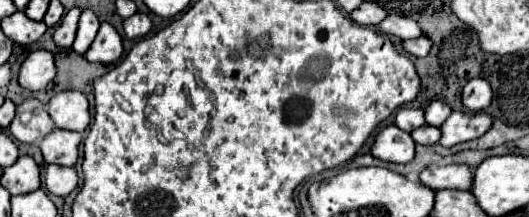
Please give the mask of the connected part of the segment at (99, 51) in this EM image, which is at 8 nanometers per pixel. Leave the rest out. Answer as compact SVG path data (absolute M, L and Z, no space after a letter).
M102 22L92 46L84 54L88 62L100 62L100 64L114 64L120 60L124 48L122 48L122 36L116 32L116 28L110 22Z

